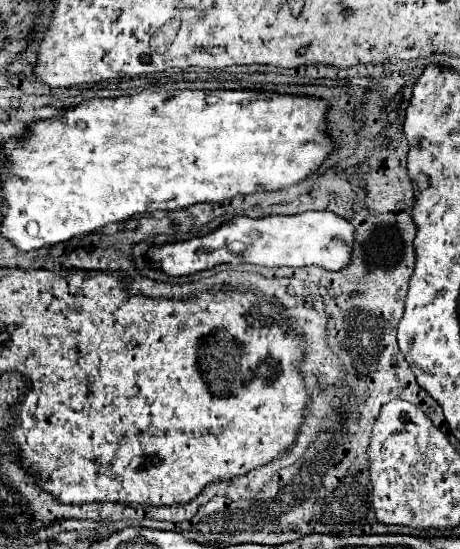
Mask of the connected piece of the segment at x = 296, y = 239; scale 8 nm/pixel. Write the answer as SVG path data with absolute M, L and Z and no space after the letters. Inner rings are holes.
M304 212L296 216L266 216L266 218L234 218L214 232L190 238L186 242L170 242L154 246L148 252L154 268L170 276L186 276L216 264L260 264L260 266L320 266L326 270L342 270L352 262L356 242L354 226L334 212Z

